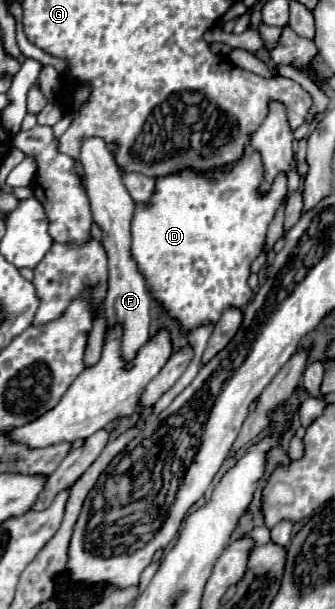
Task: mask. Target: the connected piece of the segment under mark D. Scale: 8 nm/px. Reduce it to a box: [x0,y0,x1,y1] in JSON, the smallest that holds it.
[131,149,287,329]

